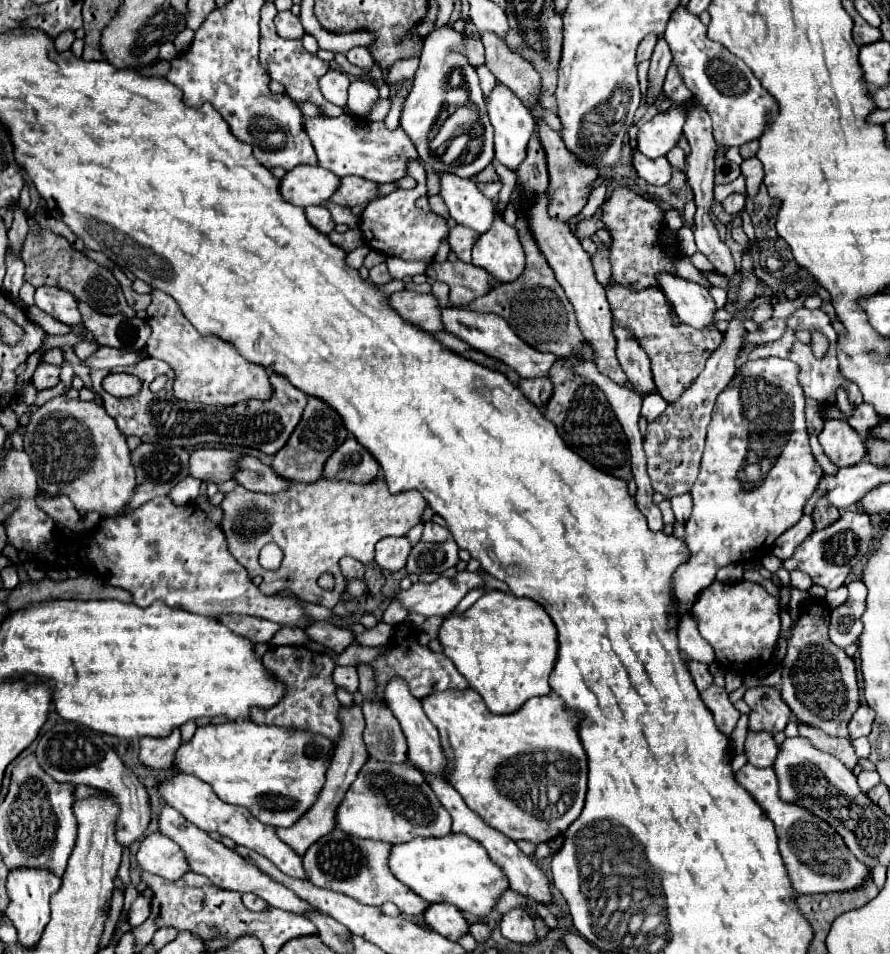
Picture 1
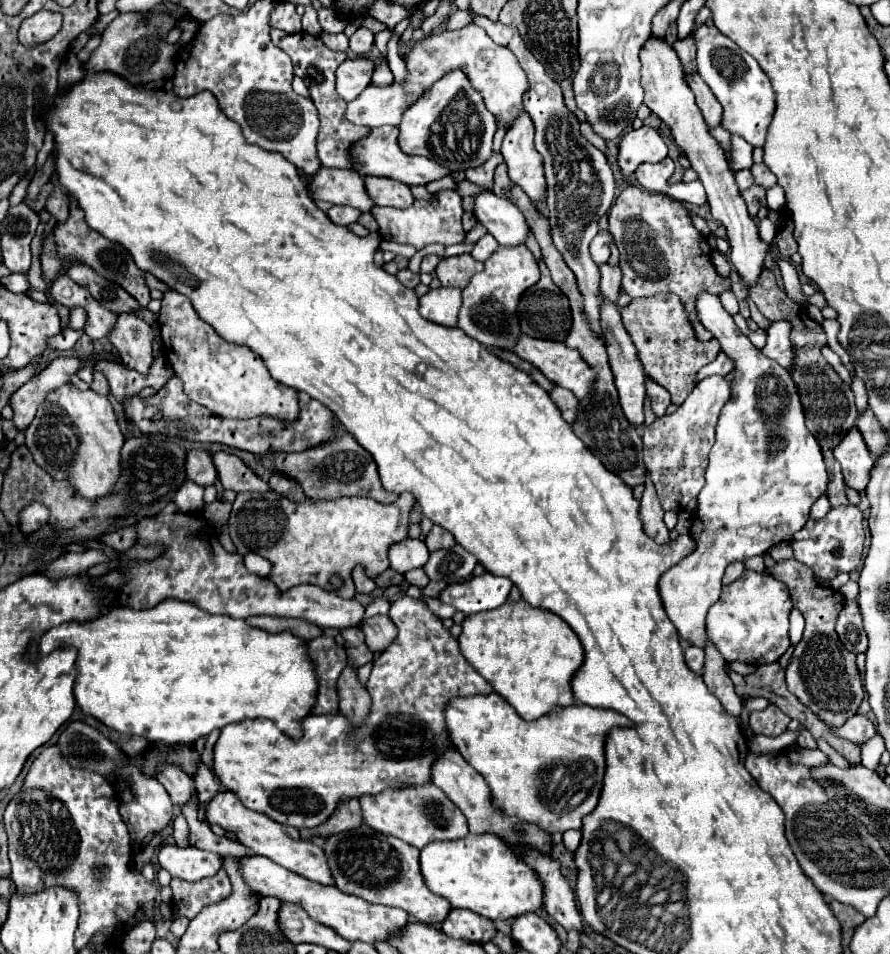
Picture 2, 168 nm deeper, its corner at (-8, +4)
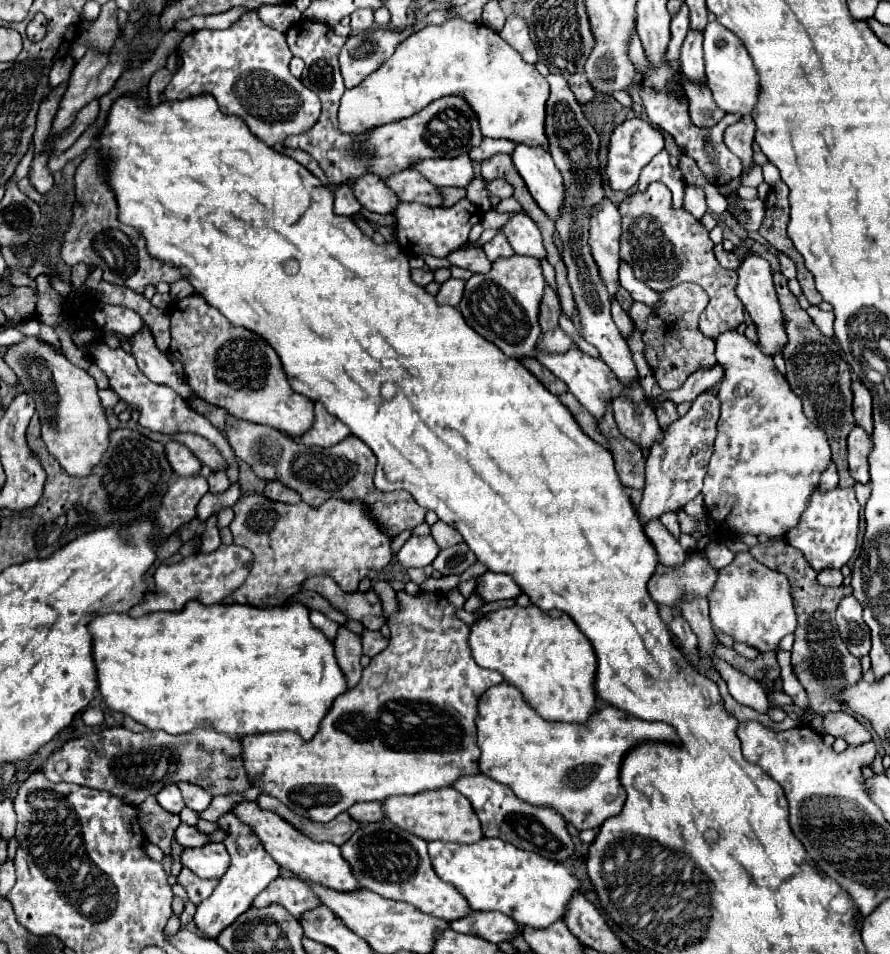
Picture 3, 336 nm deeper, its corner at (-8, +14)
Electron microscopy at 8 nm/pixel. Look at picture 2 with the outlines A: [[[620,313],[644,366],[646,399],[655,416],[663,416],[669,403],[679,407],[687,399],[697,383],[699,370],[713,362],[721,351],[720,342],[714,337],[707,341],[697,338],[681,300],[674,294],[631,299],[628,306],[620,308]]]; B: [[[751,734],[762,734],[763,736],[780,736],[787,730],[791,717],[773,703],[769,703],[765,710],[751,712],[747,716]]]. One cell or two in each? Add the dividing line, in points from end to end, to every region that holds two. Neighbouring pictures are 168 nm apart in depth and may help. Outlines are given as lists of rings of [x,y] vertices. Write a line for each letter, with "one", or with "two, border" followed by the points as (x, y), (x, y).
A: two, border (646, 375), (648, 374), (668, 392), (671, 402)
B: one

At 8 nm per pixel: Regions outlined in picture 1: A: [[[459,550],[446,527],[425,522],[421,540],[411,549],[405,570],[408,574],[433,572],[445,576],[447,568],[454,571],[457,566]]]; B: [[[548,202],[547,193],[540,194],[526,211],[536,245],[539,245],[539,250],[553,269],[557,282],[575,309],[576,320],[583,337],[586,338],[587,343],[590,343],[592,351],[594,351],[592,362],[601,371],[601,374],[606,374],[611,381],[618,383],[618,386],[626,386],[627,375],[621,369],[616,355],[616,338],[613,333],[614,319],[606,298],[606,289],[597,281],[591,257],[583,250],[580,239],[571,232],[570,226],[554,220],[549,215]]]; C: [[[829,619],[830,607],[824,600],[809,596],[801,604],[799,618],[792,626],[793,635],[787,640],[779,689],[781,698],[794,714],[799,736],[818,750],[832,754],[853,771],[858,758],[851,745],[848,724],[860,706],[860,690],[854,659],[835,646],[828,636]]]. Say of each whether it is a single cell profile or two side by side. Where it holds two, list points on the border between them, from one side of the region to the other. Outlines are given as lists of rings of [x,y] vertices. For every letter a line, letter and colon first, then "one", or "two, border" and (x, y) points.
A: two, border (450, 537), (438, 542), (420, 542)
B: one
C: two, border (796, 719), (819, 727), (829, 735), (849, 738)

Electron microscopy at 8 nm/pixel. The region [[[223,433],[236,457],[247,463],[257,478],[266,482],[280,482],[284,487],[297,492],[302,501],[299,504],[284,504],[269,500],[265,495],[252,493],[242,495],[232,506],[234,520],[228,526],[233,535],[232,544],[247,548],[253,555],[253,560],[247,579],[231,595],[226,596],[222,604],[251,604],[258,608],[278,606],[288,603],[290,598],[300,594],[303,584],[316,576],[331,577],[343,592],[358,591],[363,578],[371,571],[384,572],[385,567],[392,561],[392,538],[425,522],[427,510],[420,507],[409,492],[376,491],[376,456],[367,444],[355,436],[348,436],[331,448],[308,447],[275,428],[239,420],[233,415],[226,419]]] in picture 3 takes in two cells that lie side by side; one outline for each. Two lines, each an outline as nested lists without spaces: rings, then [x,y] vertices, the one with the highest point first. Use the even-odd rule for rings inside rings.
[[[233,415],[226,419],[223,433],[236,457],[247,463],[257,478],[266,482],[280,482],[284,487],[297,492],[308,507],[319,508],[329,499],[360,501],[380,531],[389,538],[397,536],[404,530],[411,531],[425,522],[427,510],[420,507],[409,492],[376,491],[374,488],[376,456],[367,444],[355,436],[348,436],[346,440],[331,448],[308,447],[303,443],[297,443],[294,437],[286,436],[275,428],[239,420]]]
[[[257,493],[242,495],[232,506],[234,520],[228,526],[236,546],[247,548],[253,555],[251,571],[243,584],[231,595],[226,596],[222,604],[251,604],[258,608],[278,606],[288,603],[290,598],[302,592],[303,584],[316,576],[331,577],[343,592],[358,591],[359,583],[371,571],[382,571],[394,556],[391,549],[392,538],[380,531],[375,521],[368,515],[363,503],[338,499],[329,499],[319,508],[308,507],[302,501],[299,504],[284,504],[269,500]]]

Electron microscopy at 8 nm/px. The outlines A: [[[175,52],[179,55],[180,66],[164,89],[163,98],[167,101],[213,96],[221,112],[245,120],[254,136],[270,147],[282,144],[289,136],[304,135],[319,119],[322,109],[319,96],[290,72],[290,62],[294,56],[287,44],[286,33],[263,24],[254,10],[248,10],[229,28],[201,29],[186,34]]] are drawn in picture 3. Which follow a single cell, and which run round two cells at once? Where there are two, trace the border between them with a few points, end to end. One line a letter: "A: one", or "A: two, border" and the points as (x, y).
A: one

